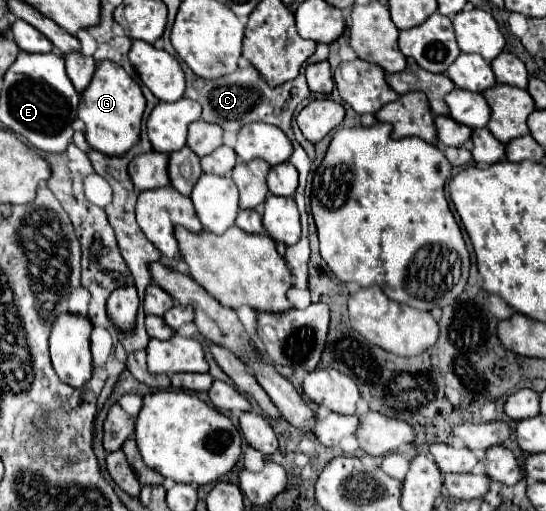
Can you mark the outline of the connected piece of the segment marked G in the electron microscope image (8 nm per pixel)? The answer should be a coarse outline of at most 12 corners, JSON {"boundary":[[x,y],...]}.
{"boundary":[[99,63],[81,93],[87,143],[125,155],[145,97],[119,63]]}

